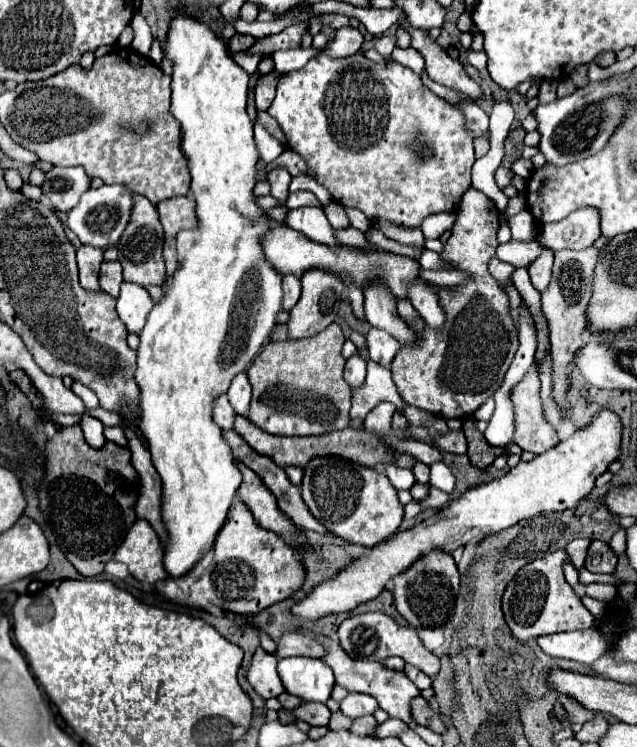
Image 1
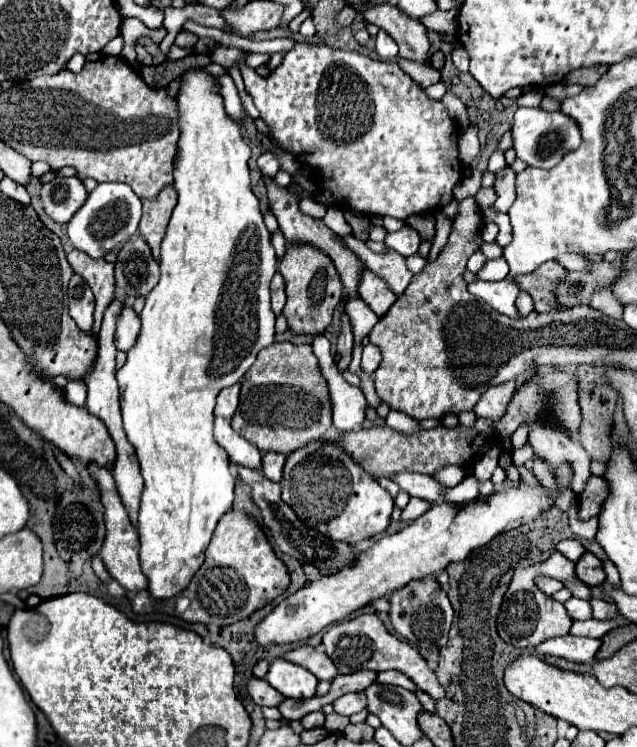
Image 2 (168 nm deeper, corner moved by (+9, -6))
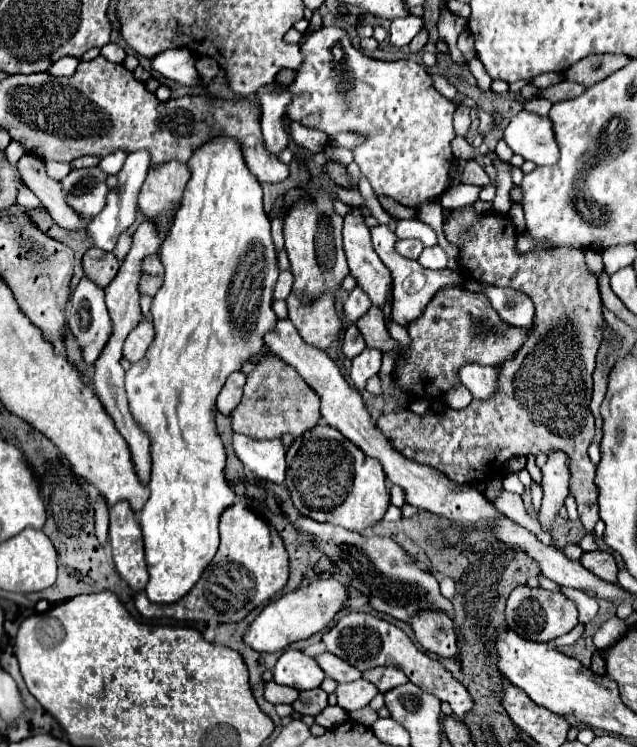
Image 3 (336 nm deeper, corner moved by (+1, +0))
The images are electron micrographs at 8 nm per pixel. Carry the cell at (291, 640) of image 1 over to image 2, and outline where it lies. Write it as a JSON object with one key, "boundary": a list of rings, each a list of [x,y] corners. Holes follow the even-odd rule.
{"boundary":[[[298,647],[294,651],[288,651],[284,659],[306,667],[310,673],[314,673],[322,681],[334,681],[338,675],[338,669],[330,661],[330,657],[314,647]]]}

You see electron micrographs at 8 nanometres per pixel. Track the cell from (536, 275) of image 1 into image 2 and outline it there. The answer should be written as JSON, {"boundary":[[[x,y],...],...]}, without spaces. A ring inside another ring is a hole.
{"boundary":[[[522,291],[522,293],[518,295],[518,299],[516,299],[516,309],[518,309],[518,315],[520,315],[520,317],[528,317],[528,315],[532,313],[532,309],[534,309],[532,297]]]}

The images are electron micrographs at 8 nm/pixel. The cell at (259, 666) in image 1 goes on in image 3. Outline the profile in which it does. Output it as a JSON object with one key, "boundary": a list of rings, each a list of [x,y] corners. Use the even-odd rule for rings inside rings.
{"boundary":[[[268,681],[264,685],[264,697],[266,701],[278,705],[278,703],[294,703],[298,699],[298,691],[286,685],[278,685],[276,681]]]}

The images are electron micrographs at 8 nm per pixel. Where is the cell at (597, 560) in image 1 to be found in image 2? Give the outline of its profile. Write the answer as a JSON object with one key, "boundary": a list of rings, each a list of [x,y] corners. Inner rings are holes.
{"boundary":[[[584,553],[580,557],[580,561],[576,563],[576,577],[590,585],[590,587],[596,587],[596,585],[602,585],[606,581],[606,573],[602,569],[602,561],[598,557],[594,557],[592,553]]]}

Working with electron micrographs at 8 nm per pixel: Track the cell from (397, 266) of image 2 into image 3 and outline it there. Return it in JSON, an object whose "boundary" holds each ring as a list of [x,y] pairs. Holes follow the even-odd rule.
{"boundary":[[[406,239],[406,241],[396,241],[396,251],[406,257],[406,259],[418,259],[418,255],[422,253],[424,245],[420,241],[414,239]]]}

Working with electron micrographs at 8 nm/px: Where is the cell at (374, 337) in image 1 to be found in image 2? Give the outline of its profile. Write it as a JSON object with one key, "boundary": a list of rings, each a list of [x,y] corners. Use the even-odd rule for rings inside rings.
{"boundary":[[[370,343],[364,345],[364,351],[362,351],[362,363],[360,363],[362,371],[370,375],[370,373],[376,371],[378,365],[380,365],[380,349],[378,349],[378,347],[372,347]]]}

